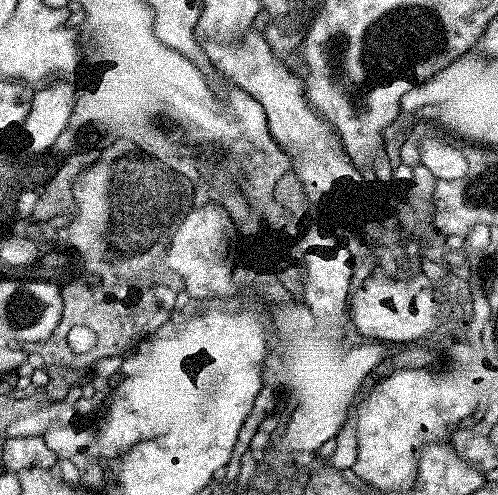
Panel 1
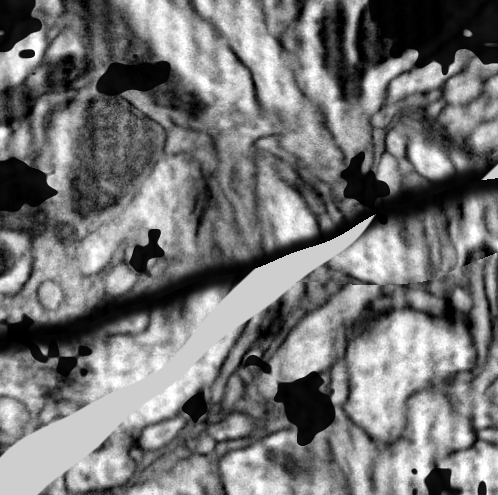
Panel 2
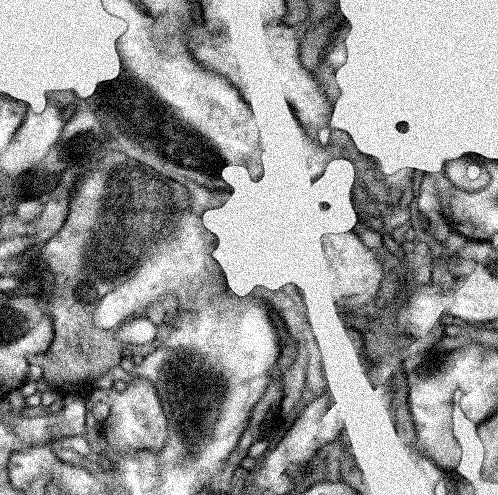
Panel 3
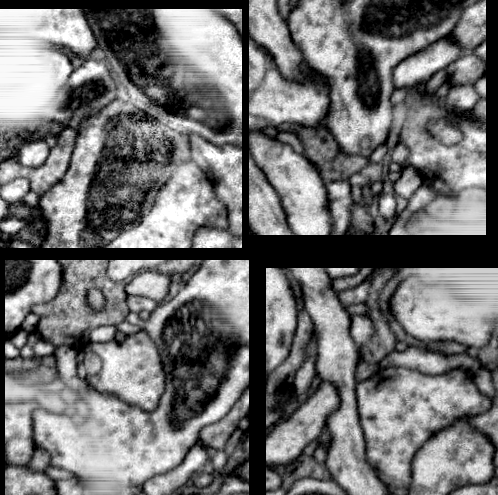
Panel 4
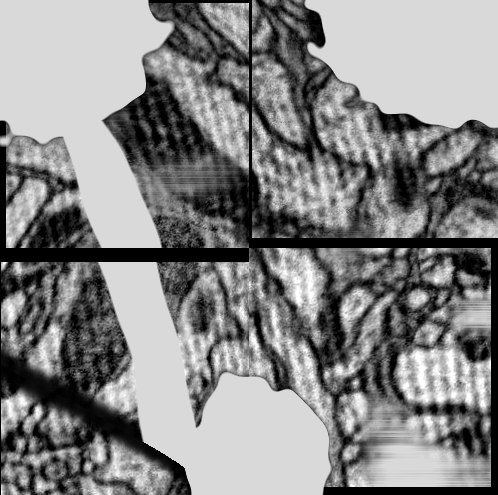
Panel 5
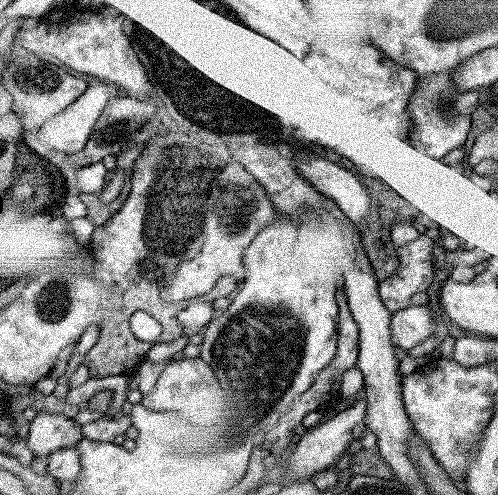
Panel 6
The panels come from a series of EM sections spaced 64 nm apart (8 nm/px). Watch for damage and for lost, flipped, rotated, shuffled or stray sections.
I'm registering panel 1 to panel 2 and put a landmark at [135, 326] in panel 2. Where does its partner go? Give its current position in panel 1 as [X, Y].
[156, 431]

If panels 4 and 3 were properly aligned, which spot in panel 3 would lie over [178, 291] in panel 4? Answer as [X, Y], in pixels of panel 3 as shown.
[164, 337]

